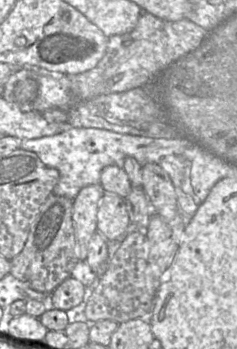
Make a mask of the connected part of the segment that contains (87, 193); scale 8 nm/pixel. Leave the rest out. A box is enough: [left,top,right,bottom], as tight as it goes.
[73,184,105,261]

